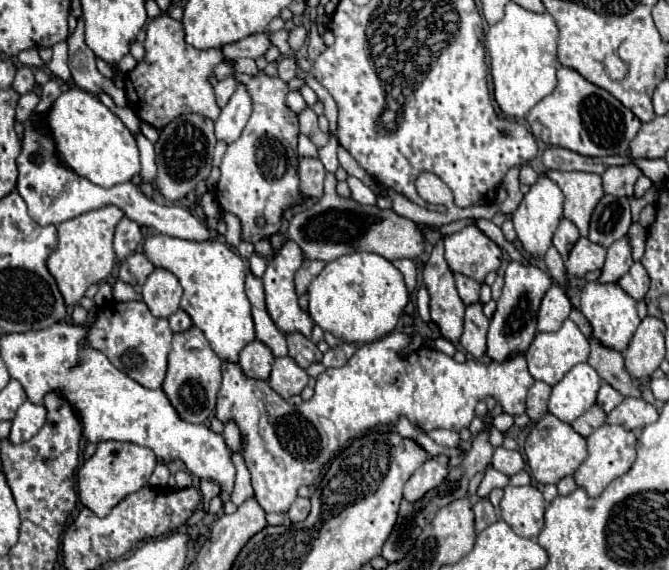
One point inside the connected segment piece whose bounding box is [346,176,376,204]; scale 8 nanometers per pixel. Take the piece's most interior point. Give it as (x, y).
(362, 194)

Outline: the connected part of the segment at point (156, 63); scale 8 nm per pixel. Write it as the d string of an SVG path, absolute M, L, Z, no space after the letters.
M160 14L146 26L144 48L144 60L140 60L134 70L128 72L124 82L128 106L134 110L134 114L156 130L162 130L180 114L202 114L216 122L220 116L220 108L214 100L214 88L208 78L214 74L214 68L224 60L222 52L202 52L188 46L184 42L182 22L172 20L168 14Z

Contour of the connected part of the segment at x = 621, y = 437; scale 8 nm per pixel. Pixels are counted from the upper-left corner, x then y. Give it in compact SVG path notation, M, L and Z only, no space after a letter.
M602 424L598 430L594 430L588 436L588 458L576 470L574 480L580 488L586 490L586 494L590 498L596 498L598 494L602 494L602 490L614 478L618 478L618 476L626 474L626 470L630 470L630 466L634 464L634 458L636 458L636 438L634 438L634 434L624 430L622 426Z

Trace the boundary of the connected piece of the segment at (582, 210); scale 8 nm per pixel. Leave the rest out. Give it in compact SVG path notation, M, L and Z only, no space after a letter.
M550 170L548 178L554 180L564 194L564 218L576 224L580 236L588 236L590 216L604 196L600 176L588 172Z

